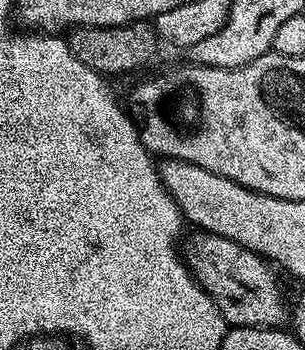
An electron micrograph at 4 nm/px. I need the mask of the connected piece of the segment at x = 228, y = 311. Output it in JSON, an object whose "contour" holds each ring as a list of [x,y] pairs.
{"contour":[[[194,233],[188,239],[184,243],[184,262],[230,327],[278,329],[285,324],[282,323],[285,319],[287,322],[288,303],[286,307],[286,295],[278,284],[279,272],[267,260],[236,241],[228,241],[228,237]]]}

